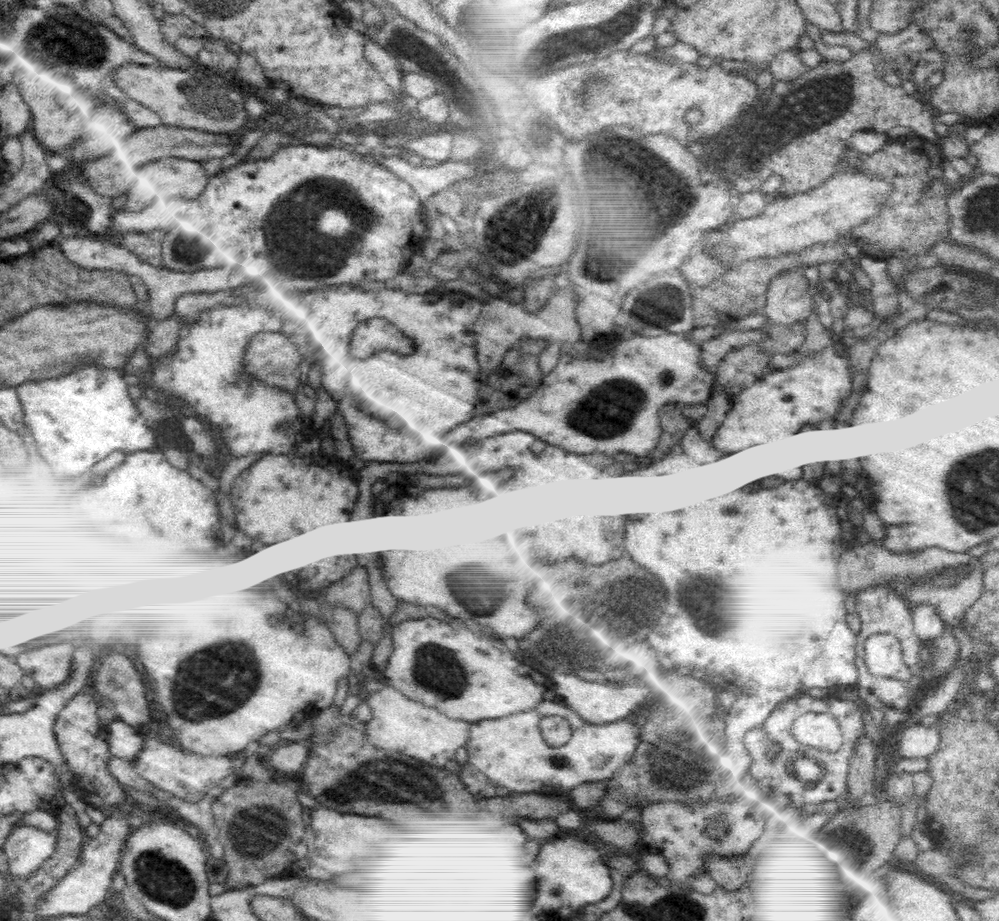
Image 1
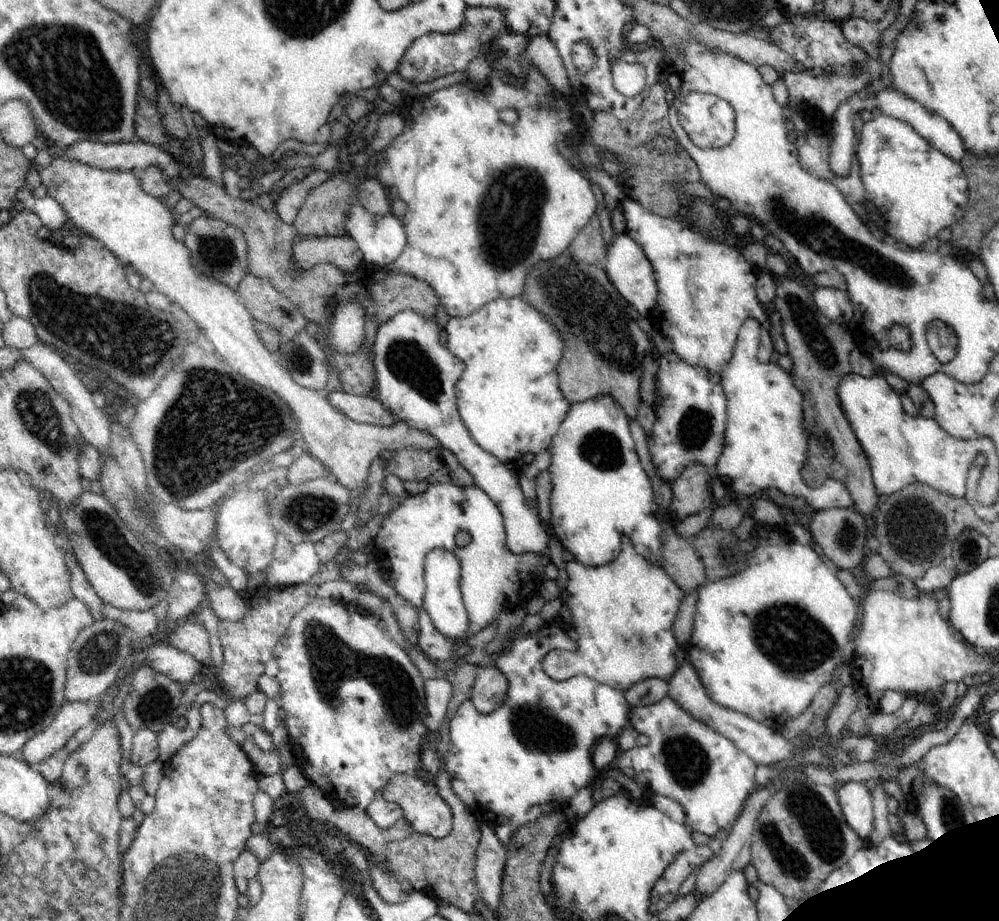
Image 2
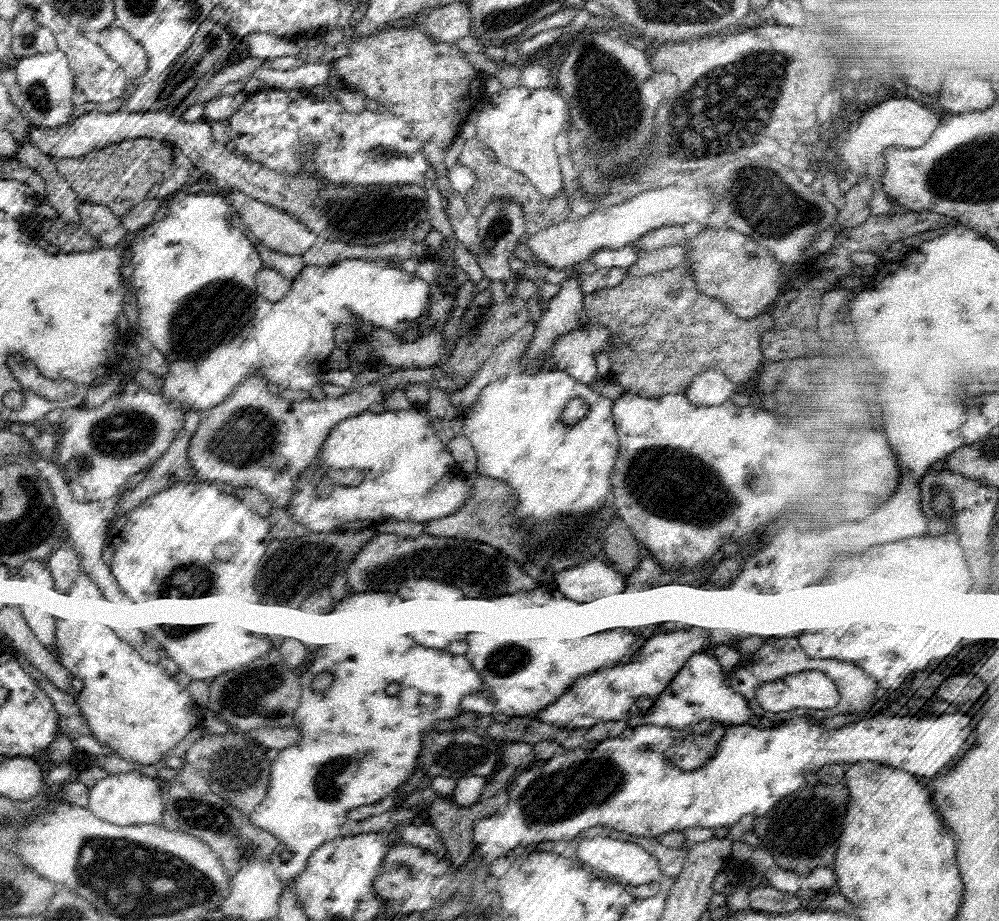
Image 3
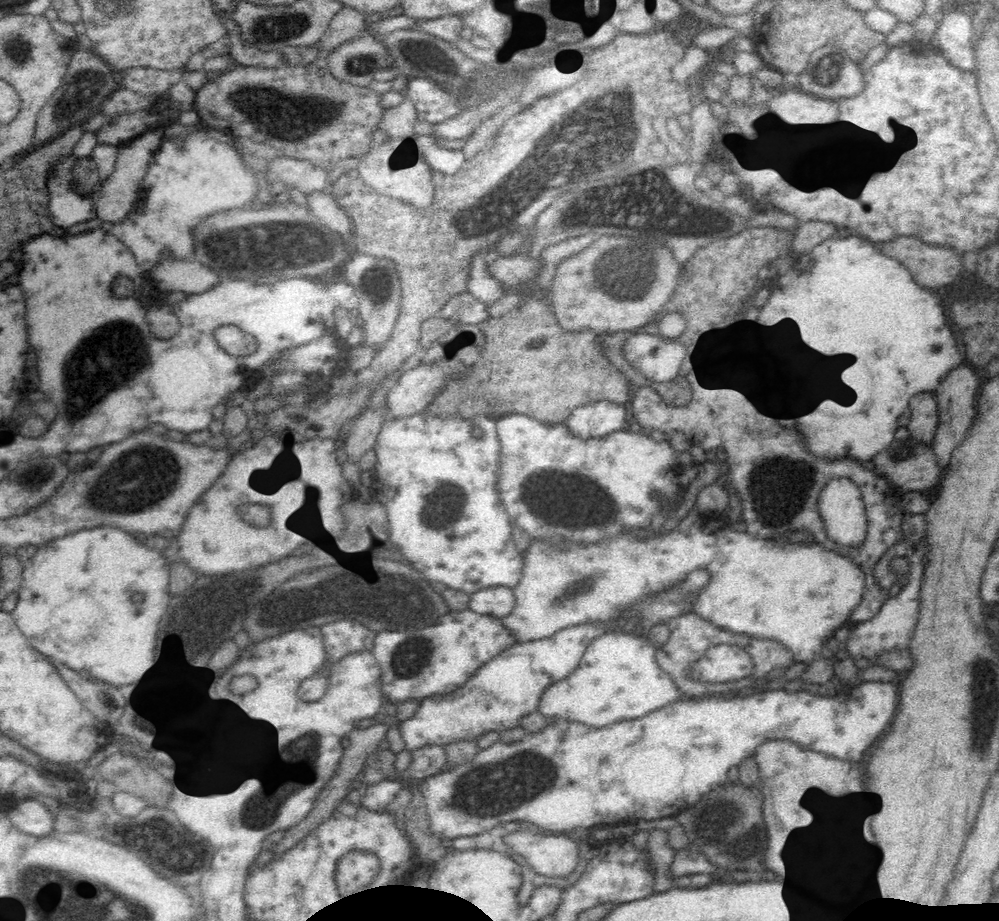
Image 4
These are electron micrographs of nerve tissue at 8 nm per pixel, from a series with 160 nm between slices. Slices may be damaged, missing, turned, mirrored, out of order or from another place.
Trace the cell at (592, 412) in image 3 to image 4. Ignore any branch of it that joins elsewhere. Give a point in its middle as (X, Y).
(439, 482)

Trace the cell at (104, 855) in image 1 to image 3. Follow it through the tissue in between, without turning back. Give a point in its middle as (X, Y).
(132, 706)

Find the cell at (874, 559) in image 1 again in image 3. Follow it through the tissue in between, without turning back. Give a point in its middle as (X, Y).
(992, 461)

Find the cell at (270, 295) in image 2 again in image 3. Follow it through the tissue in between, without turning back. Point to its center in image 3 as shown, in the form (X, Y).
(649, 263)

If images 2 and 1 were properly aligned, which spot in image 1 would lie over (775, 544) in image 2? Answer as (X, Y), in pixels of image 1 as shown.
(303, 699)

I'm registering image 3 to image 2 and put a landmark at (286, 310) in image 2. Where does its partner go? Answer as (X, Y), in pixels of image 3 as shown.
(697, 252)

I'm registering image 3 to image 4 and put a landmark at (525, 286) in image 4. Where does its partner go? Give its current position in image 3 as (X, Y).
(636, 263)

